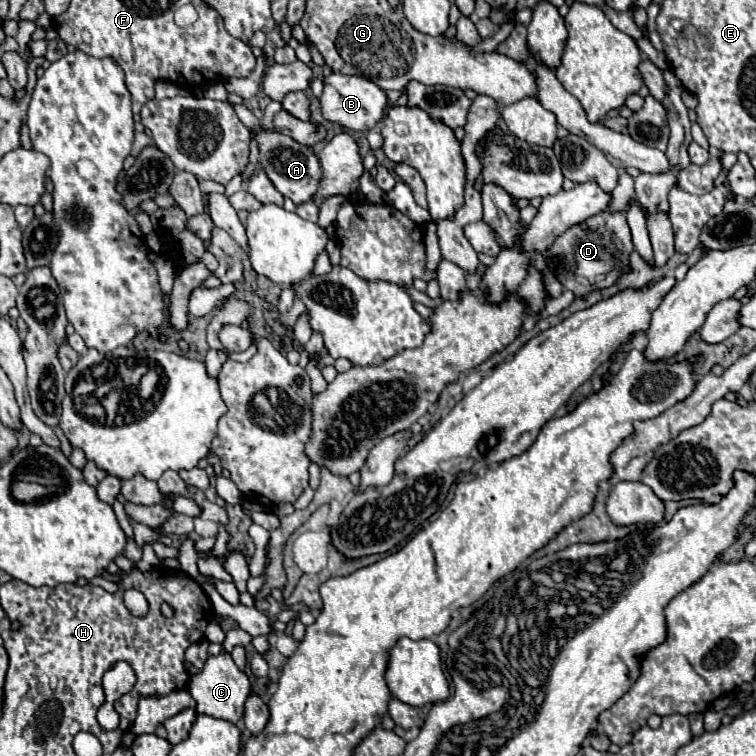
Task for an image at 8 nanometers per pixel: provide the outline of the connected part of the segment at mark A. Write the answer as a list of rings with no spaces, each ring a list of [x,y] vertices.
[[[233,105],[235,113],[239,115],[239,119],[243,121],[245,127],[249,127],[251,131],[255,129],[257,133],[257,141],[259,141],[259,153],[261,153],[261,167],[265,169],[267,177],[273,181],[273,185],[285,195],[289,197],[295,205],[301,205],[301,203],[307,203],[315,197],[315,191],[319,191],[319,179],[321,179],[321,167],[319,167],[319,159],[315,157],[315,153],[293,141],[291,137],[287,135],[281,135],[281,133],[265,133],[259,125],[259,119],[245,107],[245,105]]]

